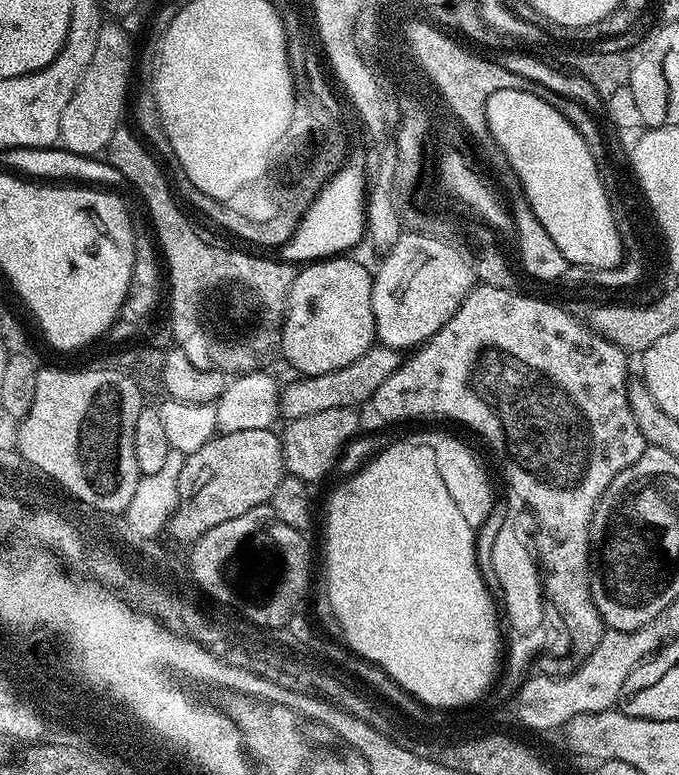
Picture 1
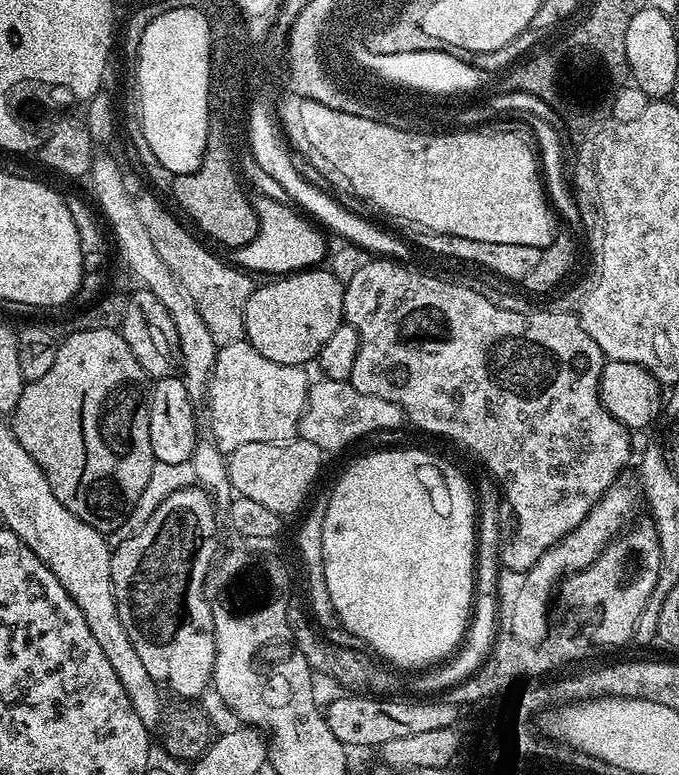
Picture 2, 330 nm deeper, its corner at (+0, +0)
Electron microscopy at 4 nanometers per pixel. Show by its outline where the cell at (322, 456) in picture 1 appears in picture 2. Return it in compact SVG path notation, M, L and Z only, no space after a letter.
M293 438L280 443L249 442L227 453L228 480L236 496L251 498L281 518L305 507L304 499L320 476L320 448L309 440Z

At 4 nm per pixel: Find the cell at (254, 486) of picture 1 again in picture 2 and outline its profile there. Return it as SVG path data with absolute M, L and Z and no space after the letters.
M199 486L174 490L174 494L150 514L140 536L135 540L124 536L121 544L112 548L112 585L118 618L122 618L122 626L126 626L126 634L130 634L130 642L134 642L134 650L138 650L138 658L142 658L150 678L154 678L161 689L168 691L169 688L174 695L185 696L188 702L195 701L192 699L202 695L207 688L209 691L216 657L214 614L204 586L204 578L214 560L215 510L212 497Z

